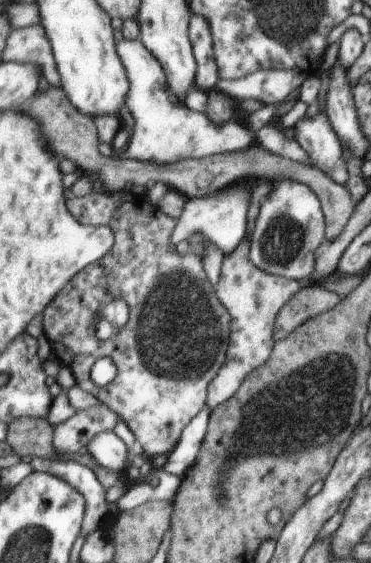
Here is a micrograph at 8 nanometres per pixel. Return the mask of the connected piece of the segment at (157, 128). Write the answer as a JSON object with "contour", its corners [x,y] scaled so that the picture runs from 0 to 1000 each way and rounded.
{"contour":[[[332,69],[310,82],[350,149],[332,185],[358,213],[340,265],[321,272],[323,281],[450,293],[507,281],[658,272],[674,261],[685,234],[660,218],[625,210],[585,222],[547,199],[523,199],[482,183],[453,153],[439,119],[372,69]]]}

